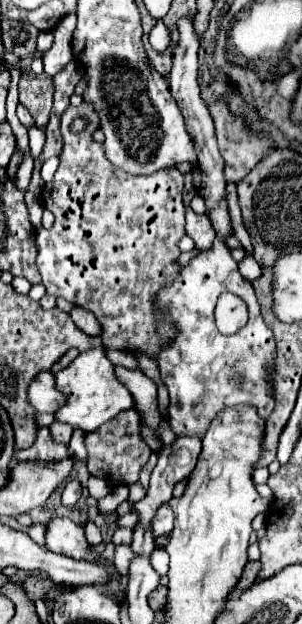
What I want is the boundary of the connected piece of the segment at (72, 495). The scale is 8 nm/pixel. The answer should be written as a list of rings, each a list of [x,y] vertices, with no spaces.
[[[68,481],[64,491],[62,491],[62,503],[72,507],[80,499],[80,495],[82,495],[82,485],[78,481]]]

